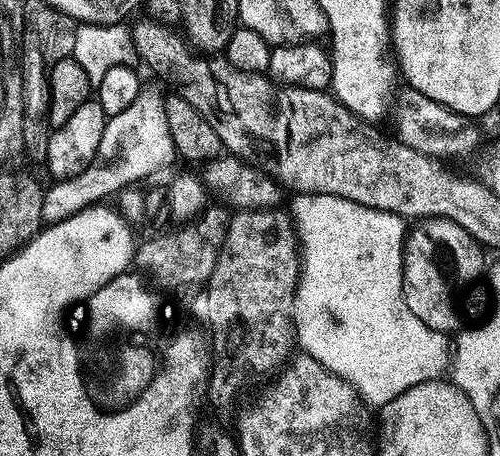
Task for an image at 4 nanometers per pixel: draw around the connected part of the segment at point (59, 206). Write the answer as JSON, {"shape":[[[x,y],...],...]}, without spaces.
{"shape":[[[146,83],[142,85],[140,94],[135,98],[130,107],[119,112],[118,116],[108,119],[103,130],[102,139],[99,140],[99,148],[96,150],[95,157],[91,164],[84,169],[79,176],[58,179],[54,181],[53,186],[45,190],[43,200],[43,218],[44,223],[52,224],[69,219],[75,212],[81,211],[88,206],[96,205],[104,201],[107,196],[116,195],[127,187],[136,185],[137,182],[165,167],[176,159],[176,150],[174,141],[171,140],[171,132],[167,123],[166,114],[166,93],[162,88]]]}

